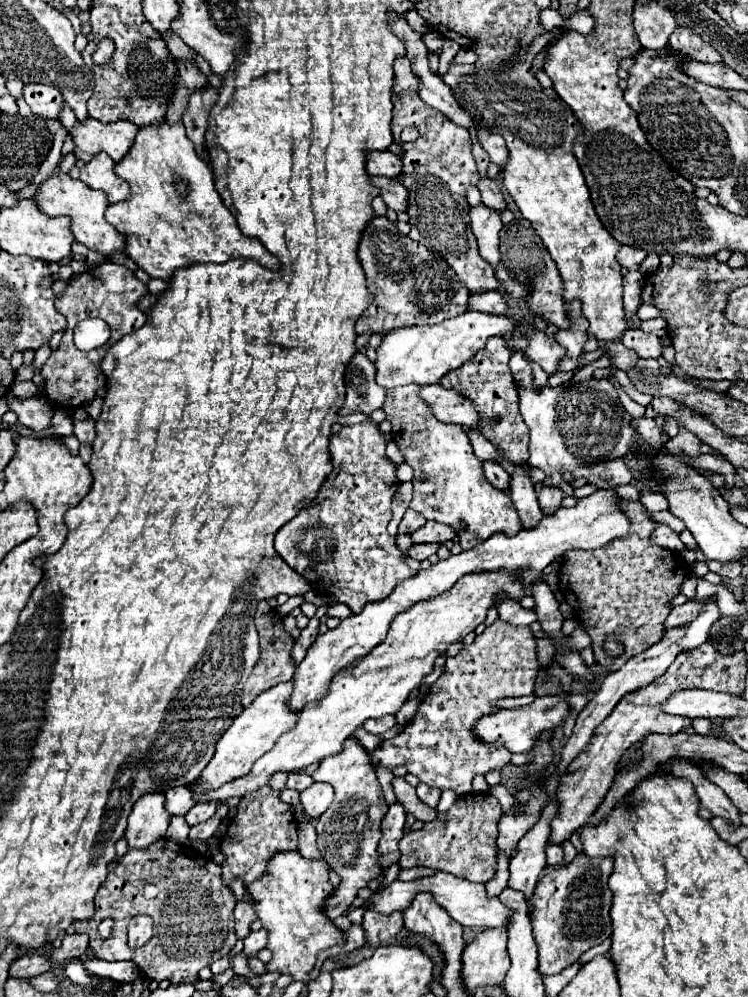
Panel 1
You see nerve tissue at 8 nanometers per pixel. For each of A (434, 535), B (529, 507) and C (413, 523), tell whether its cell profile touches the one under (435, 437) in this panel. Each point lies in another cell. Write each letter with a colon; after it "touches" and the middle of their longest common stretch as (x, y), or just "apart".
A: touches (444, 523)
B: touches (515, 508)
C: touches (418, 513)

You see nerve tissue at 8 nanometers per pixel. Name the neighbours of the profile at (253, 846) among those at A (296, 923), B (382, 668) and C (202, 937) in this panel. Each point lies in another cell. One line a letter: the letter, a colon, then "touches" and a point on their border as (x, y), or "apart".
A: touches (268, 865)
B: touches (255, 791)
C: touches (220, 875)

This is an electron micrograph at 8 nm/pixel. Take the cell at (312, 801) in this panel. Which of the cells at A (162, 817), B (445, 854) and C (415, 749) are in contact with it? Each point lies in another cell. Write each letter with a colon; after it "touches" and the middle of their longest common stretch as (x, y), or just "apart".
A: apart
B: apart
C: apart

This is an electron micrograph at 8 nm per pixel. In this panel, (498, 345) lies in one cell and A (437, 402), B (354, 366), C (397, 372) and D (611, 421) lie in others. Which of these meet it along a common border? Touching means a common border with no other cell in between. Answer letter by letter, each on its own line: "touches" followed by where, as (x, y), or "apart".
A: touches (464, 397)
B: apart
C: touches (470, 358)
D: touches (519, 408)

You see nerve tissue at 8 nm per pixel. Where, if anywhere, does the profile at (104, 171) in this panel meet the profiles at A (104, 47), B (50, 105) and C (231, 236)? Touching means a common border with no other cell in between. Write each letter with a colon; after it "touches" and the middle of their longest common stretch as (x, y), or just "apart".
A: apart
B: apart
C: touches (127, 184)

